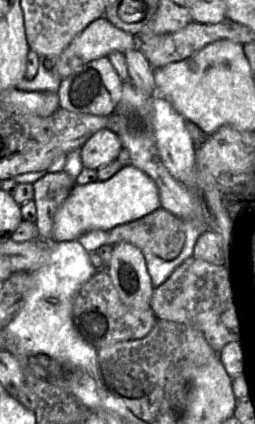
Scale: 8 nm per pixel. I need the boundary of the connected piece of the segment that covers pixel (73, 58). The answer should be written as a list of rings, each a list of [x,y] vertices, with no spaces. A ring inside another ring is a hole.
[[[105,17],[96,19],[79,33],[57,57],[47,57],[44,67],[60,79],[79,70],[85,64],[108,57],[112,52],[125,53],[137,48],[137,38],[116,26]]]

